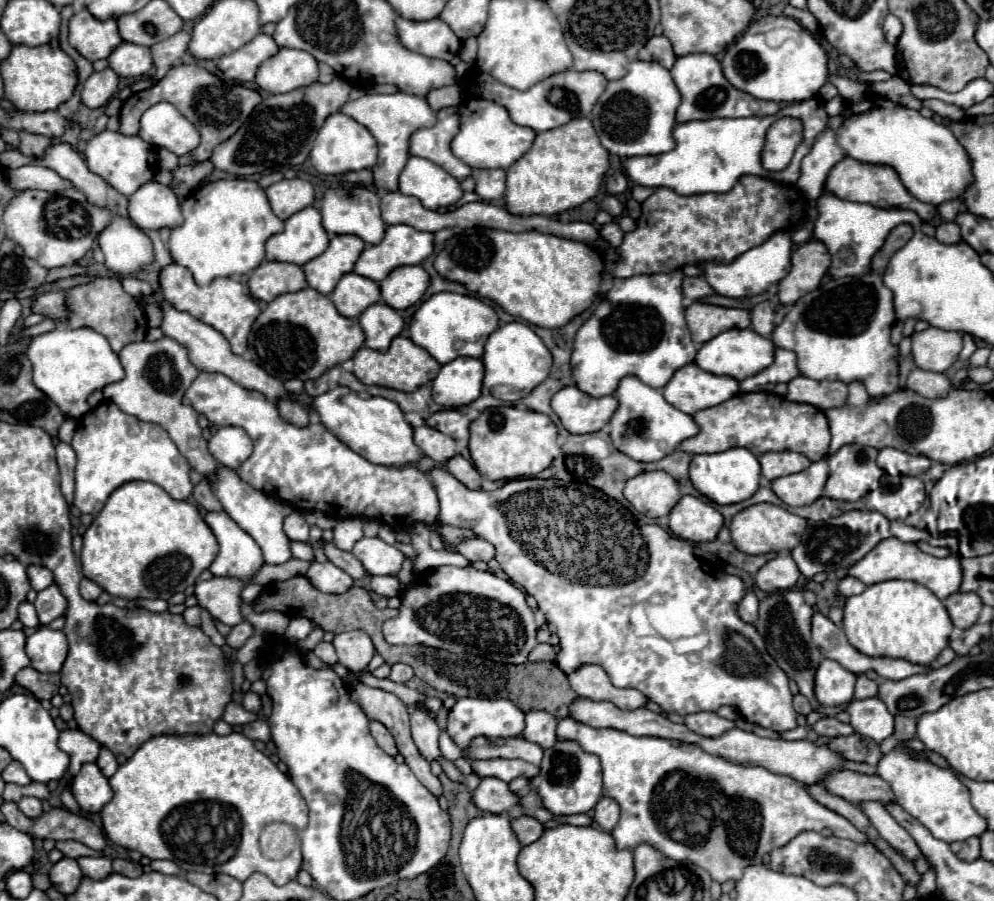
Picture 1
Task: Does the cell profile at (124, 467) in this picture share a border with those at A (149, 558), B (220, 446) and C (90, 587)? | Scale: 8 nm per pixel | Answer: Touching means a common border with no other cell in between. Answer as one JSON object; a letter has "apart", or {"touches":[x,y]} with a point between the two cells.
{"A":{"touches":[140,480]},"B":"apart","C":"apart"}

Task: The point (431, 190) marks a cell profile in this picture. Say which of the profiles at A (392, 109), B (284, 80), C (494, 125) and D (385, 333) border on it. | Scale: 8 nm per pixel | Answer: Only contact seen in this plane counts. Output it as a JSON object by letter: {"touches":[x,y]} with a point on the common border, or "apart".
{"A":{"touches":[400,173]},"B":"apart","C":"apart","D":"apart"}

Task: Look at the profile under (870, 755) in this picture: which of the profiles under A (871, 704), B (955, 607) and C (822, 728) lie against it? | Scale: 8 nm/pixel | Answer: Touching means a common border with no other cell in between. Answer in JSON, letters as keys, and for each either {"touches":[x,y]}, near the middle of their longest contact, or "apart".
{"A":{"touches":[868,737]},"B":"apart","C":{"touches":[843,735]}}

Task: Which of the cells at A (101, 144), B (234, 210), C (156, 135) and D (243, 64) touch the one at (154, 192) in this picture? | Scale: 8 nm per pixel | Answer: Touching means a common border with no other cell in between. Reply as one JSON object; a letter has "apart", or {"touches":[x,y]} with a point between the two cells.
{"A":{"touches":[139,186]},"B":{"touches":[181,215]},"C":"apart","D":"apart"}

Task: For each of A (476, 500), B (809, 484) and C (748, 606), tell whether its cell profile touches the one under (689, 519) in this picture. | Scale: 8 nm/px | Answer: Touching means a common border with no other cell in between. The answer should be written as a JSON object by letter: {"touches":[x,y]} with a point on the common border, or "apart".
{"A":{"touches":[677,536]},"B":"apart","C":"apart"}

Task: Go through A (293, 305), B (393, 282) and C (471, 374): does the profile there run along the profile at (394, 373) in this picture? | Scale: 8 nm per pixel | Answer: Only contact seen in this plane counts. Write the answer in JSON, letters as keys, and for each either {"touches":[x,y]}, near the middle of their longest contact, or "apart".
{"A":{"touches":[355,353]},"B":"apart","C":{"touches":[436,375]}}

